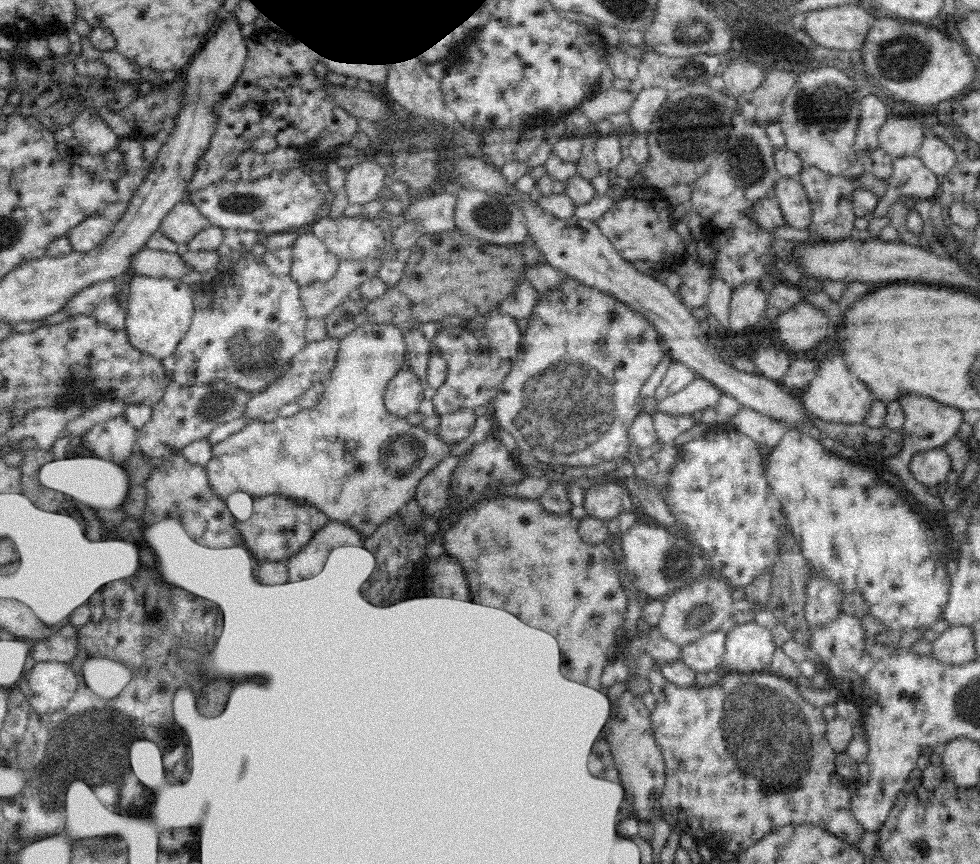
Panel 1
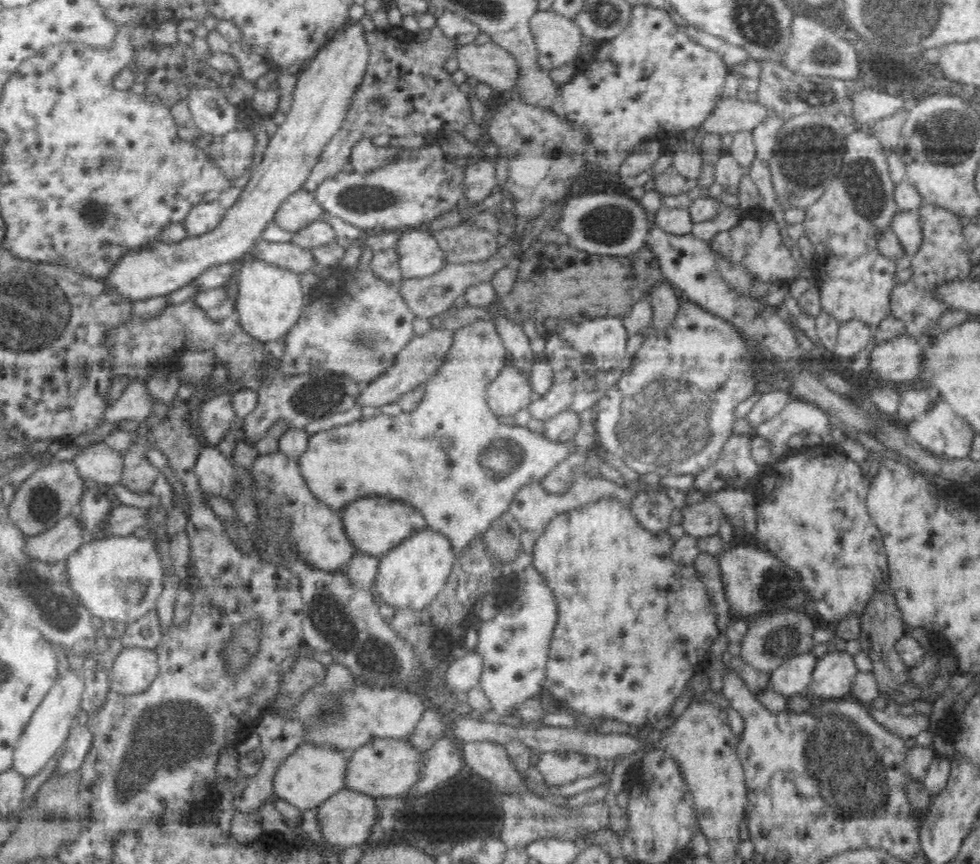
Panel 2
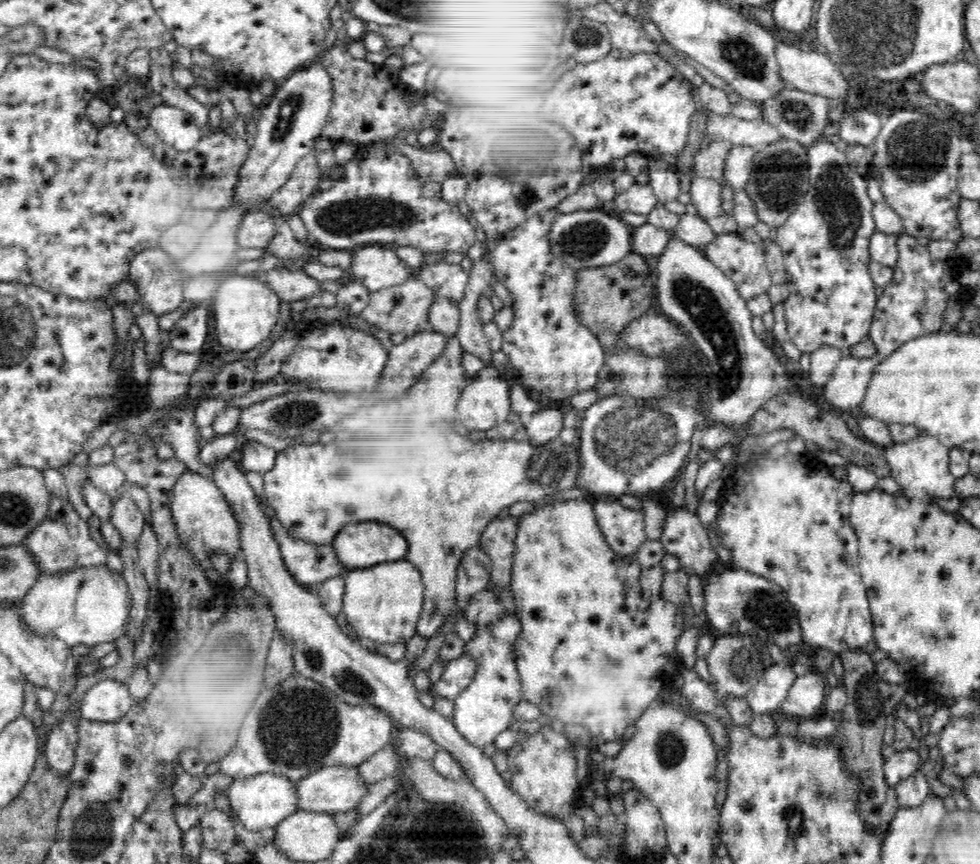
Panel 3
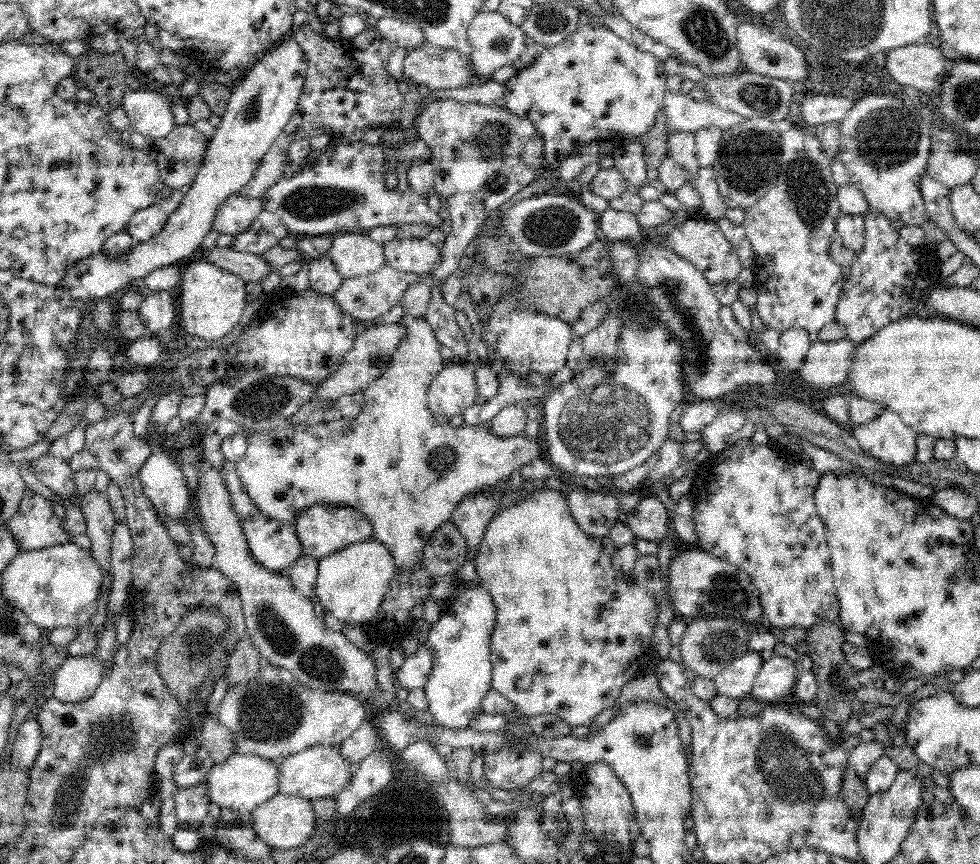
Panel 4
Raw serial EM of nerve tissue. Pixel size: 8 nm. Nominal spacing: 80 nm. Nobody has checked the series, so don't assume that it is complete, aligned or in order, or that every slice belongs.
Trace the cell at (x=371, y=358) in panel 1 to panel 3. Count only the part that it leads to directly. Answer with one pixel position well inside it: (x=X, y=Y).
(x=441, y=490)

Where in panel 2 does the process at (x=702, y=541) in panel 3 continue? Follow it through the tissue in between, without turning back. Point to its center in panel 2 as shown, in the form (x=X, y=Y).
(x=702, y=520)

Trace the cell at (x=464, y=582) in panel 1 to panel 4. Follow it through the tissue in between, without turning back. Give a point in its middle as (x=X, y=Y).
(x=462, y=674)

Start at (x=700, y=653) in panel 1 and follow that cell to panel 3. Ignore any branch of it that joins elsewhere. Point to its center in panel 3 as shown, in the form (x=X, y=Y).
(x=768, y=696)

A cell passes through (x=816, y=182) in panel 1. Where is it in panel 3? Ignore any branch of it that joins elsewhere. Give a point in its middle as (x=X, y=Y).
(x=913, y=305)

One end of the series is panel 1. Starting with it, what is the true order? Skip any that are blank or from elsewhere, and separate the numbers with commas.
1, 2, 4, 3

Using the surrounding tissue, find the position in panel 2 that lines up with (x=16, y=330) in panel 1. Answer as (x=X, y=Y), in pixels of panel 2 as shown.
(x=122, y=304)

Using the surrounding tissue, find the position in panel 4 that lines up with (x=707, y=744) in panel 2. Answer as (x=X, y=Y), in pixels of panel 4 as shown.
(x=650, y=740)

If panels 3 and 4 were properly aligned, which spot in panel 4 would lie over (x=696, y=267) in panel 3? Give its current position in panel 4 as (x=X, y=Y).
(x=667, y=258)

